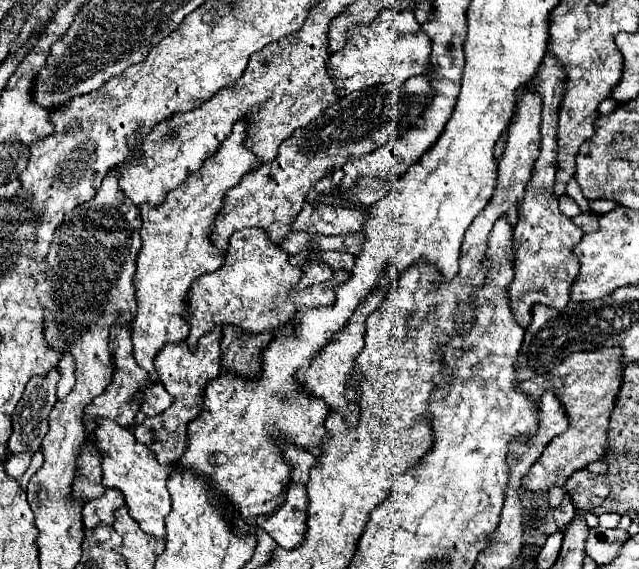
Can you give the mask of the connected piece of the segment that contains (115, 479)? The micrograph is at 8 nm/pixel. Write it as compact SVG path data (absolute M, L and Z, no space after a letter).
M99 419L95 437L101 437L97 447L103 457L103 485L117 487L125 495L125 505L129 507L131 517L137 519L145 533L165 539L165 517L171 513L171 495L167 489L167 481L175 471L175 465L157 463L157 457L149 451L149 447L137 443L129 429L119 427L109 419Z

